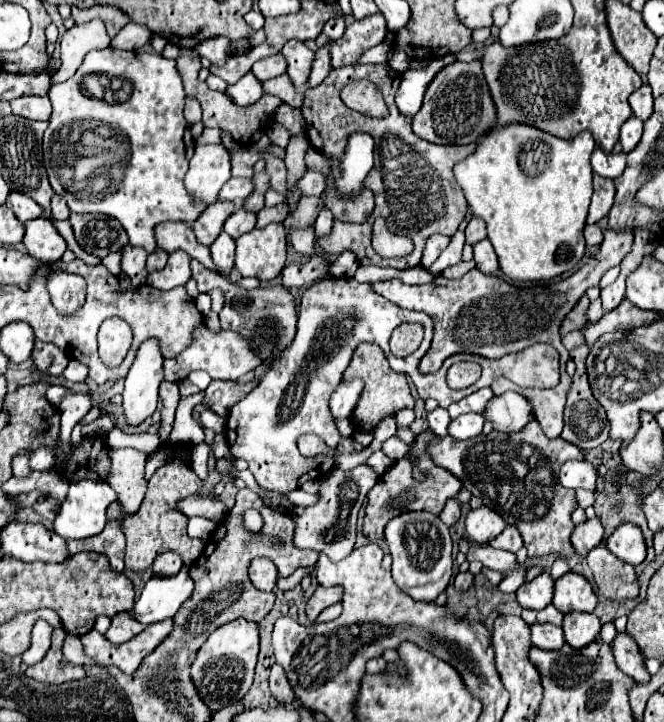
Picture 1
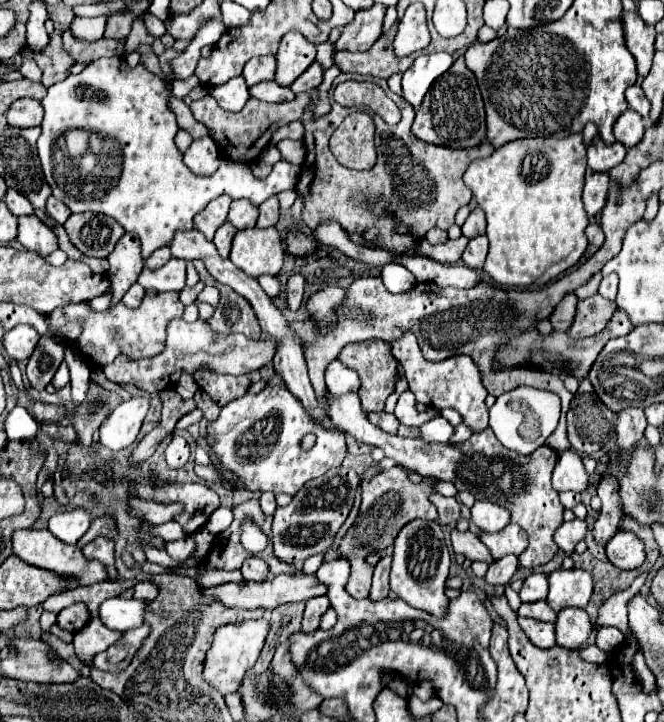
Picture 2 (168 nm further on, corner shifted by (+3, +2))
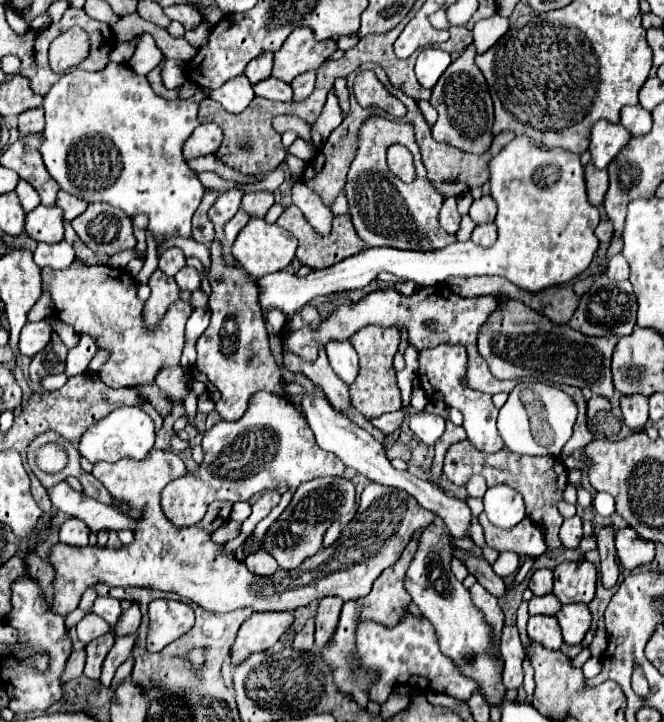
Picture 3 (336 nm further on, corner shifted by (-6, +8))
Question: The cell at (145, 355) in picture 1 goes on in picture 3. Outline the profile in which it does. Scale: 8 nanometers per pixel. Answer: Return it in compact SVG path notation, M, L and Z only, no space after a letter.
M119 407L83 433L79 441L79 453L93 465L99 461L115 463L117 459L125 459L125 457L145 459L151 453L153 443L155 443L153 419L141 407Z

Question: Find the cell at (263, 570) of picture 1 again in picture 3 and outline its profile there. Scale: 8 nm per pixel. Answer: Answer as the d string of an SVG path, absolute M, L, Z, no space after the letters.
M257 551L255 555L249 555L245 559L245 565L251 573L261 575L261 577L269 577L279 569L277 561L273 561L273 557L269 557L269 553L265 553L265 551Z

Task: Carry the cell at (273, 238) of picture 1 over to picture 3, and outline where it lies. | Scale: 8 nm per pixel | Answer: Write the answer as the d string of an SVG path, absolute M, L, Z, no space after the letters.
M251 219L233 243L233 257L251 277L259 279L267 273L283 271L295 259L295 249L297 249L297 239L289 231L267 223L265 219Z

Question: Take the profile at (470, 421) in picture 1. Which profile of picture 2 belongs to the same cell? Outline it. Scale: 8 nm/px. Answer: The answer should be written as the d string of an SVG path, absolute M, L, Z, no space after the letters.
M436 417L436 419L430 419L428 423L424 423L420 427L420 435L428 441L428 443L434 443L434 441L442 441L442 443L448 443L454 435L454 425L450 425L450 421L446 421L444 417Z

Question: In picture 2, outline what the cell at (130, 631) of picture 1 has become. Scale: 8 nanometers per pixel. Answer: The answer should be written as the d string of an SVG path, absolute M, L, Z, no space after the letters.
M94 617L80 633L74 635L74 649L80 661L90 663L92 657L100 651L106 651L110 645L118 643L122 639L122 631L114 631L104 627L104 623Z

